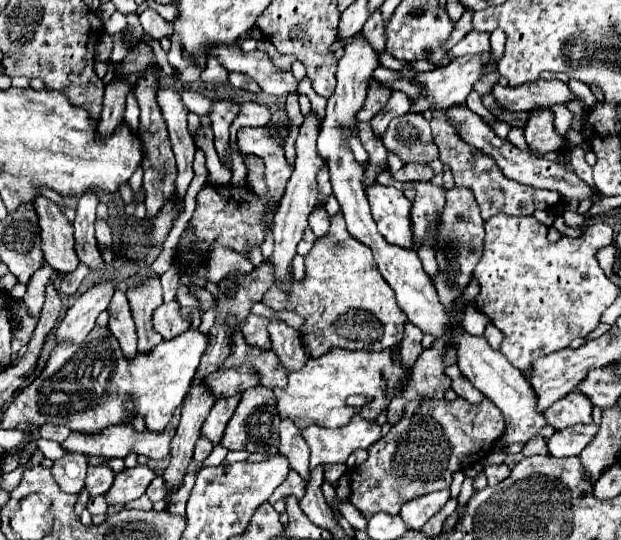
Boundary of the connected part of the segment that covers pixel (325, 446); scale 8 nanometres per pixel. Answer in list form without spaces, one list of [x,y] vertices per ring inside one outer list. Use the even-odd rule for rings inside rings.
[[[351,418],[351,422],[343,428],[329,430],[321,426],[309,426],[303,430],[303,438],[311,448],[311,470],[321,466],[321,464],[345,464],[347,458],[359,450],[359,448],[369,448],[375,440],[381,438],[381,428],[375,422],[365,422],[363,418]]]

